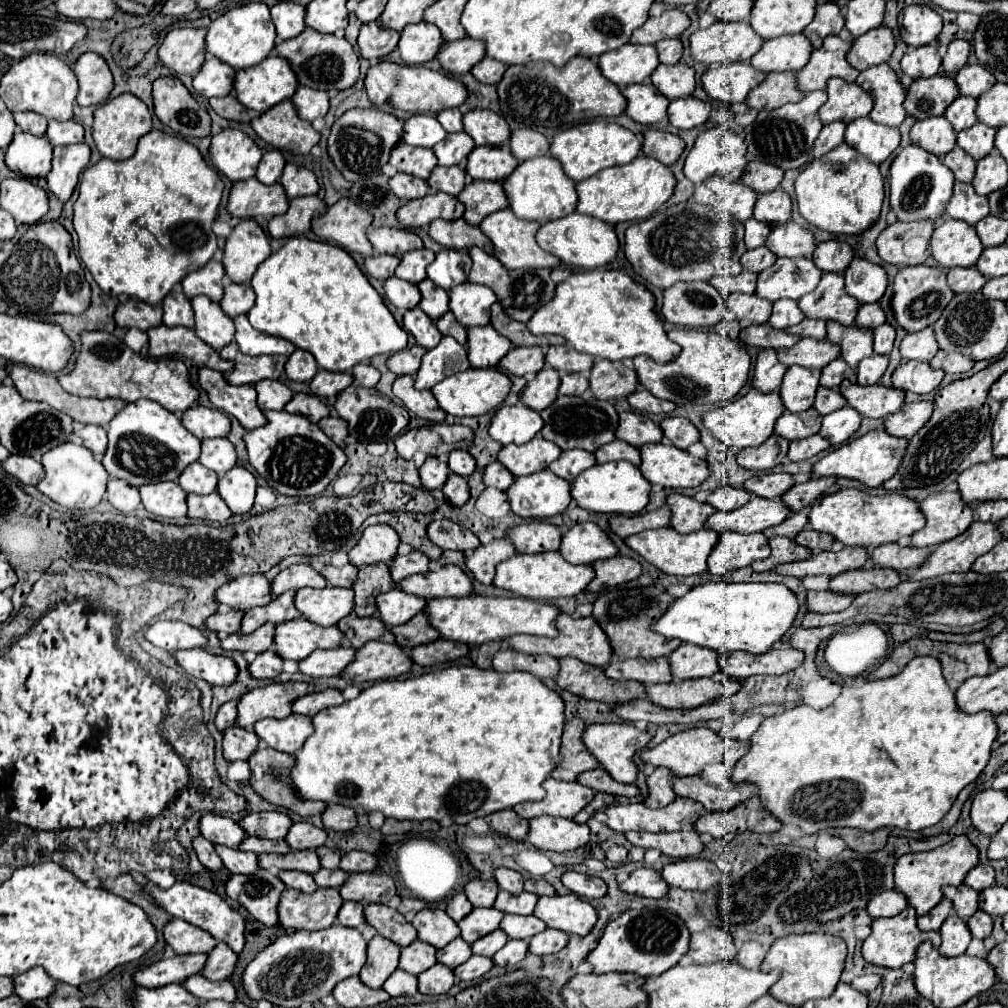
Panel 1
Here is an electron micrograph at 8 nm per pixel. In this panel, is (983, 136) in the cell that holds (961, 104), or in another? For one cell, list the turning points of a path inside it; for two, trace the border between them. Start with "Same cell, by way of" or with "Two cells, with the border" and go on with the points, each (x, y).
Two cells, with the border (956, 133), (959, 133), (959, 131), (964, 131), (965, 129), (972, 127), (973, 125), (975, 125), (975, 123), (978, 122)

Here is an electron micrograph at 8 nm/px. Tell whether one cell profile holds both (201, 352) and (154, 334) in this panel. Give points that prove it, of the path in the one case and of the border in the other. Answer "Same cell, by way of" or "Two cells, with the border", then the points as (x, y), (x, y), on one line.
Same cell, by way of (182, 344)

